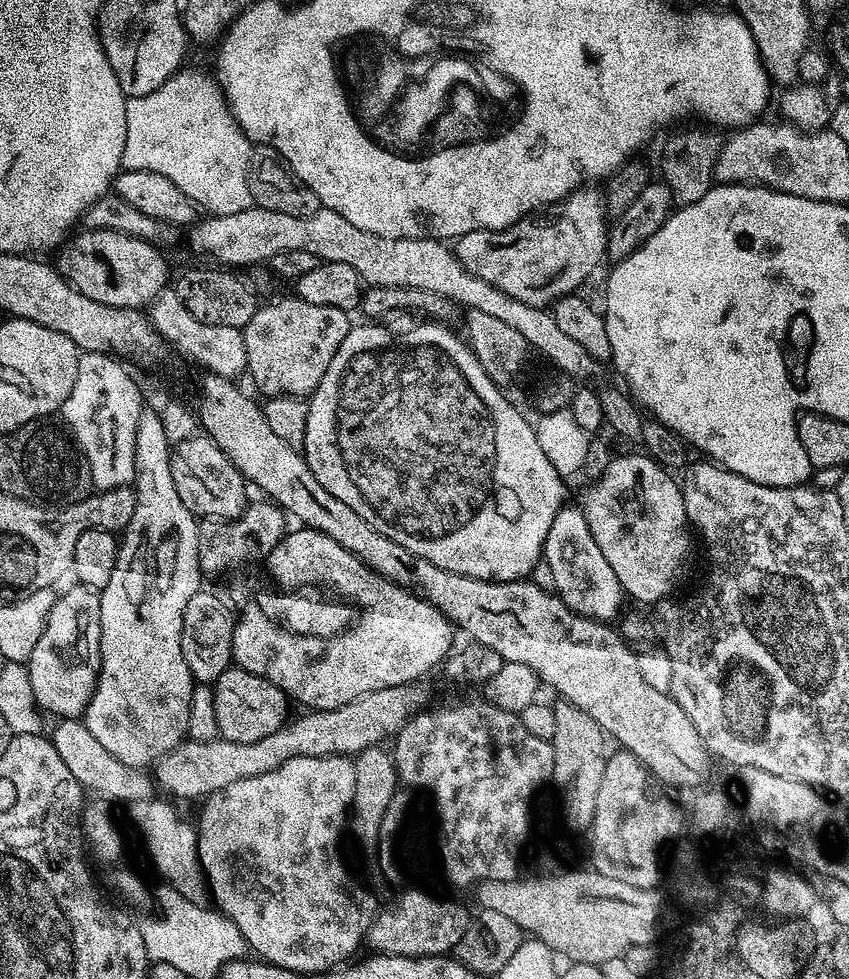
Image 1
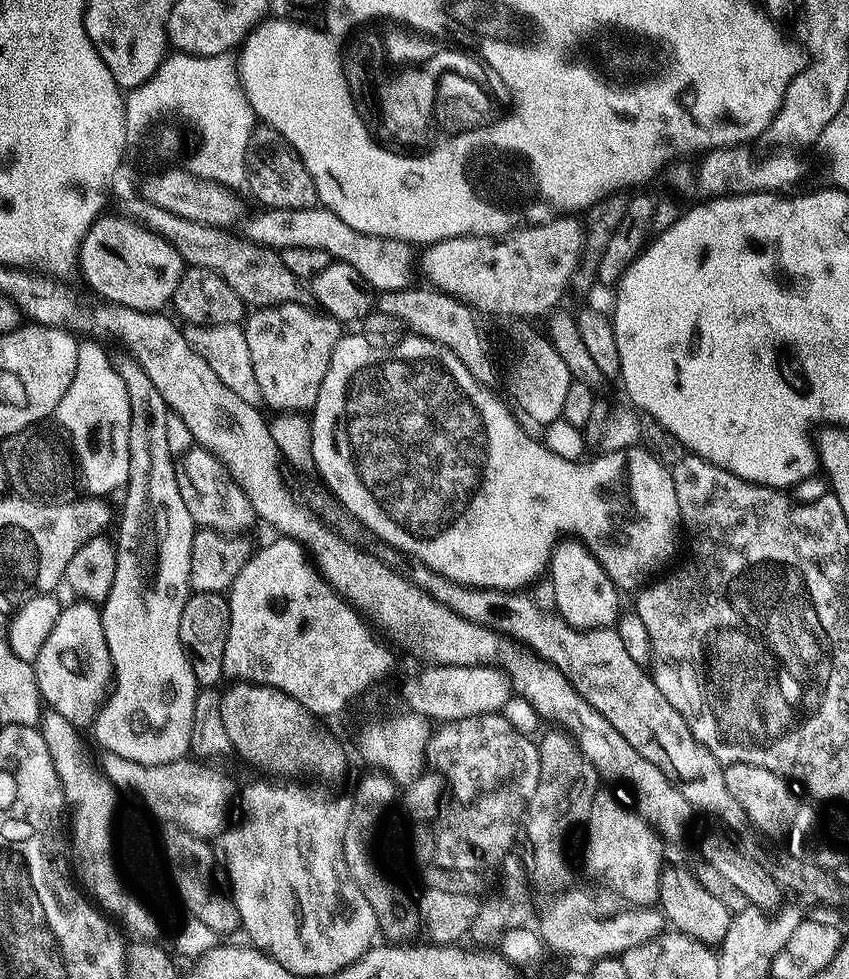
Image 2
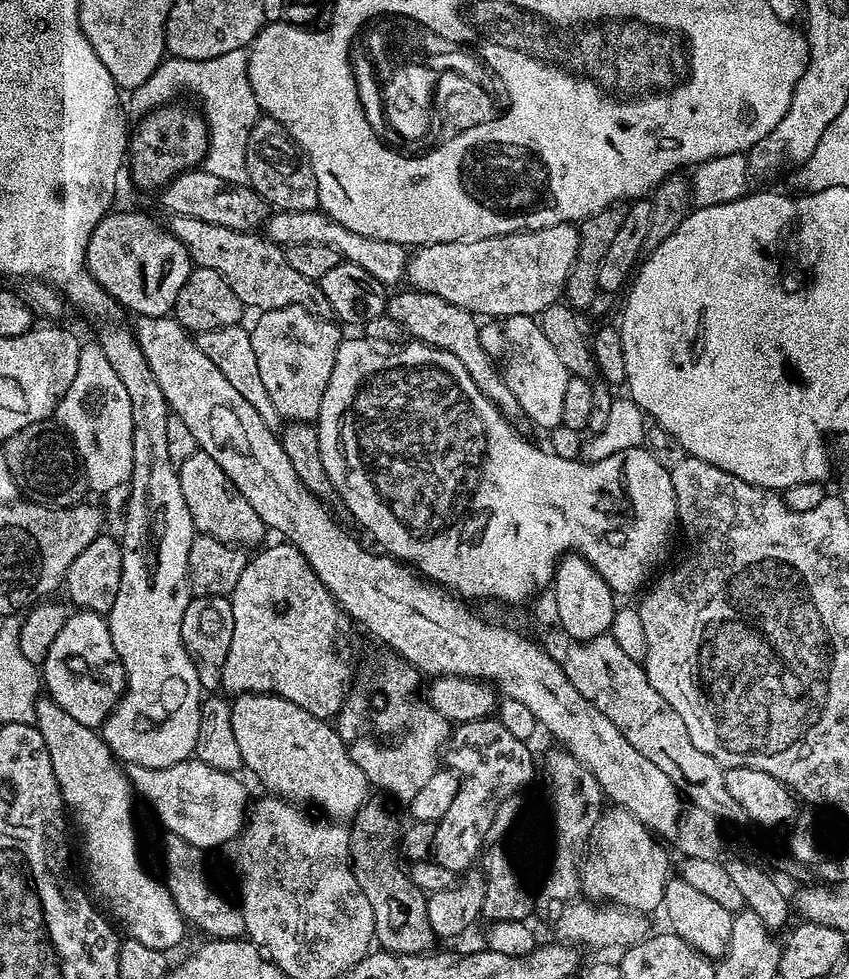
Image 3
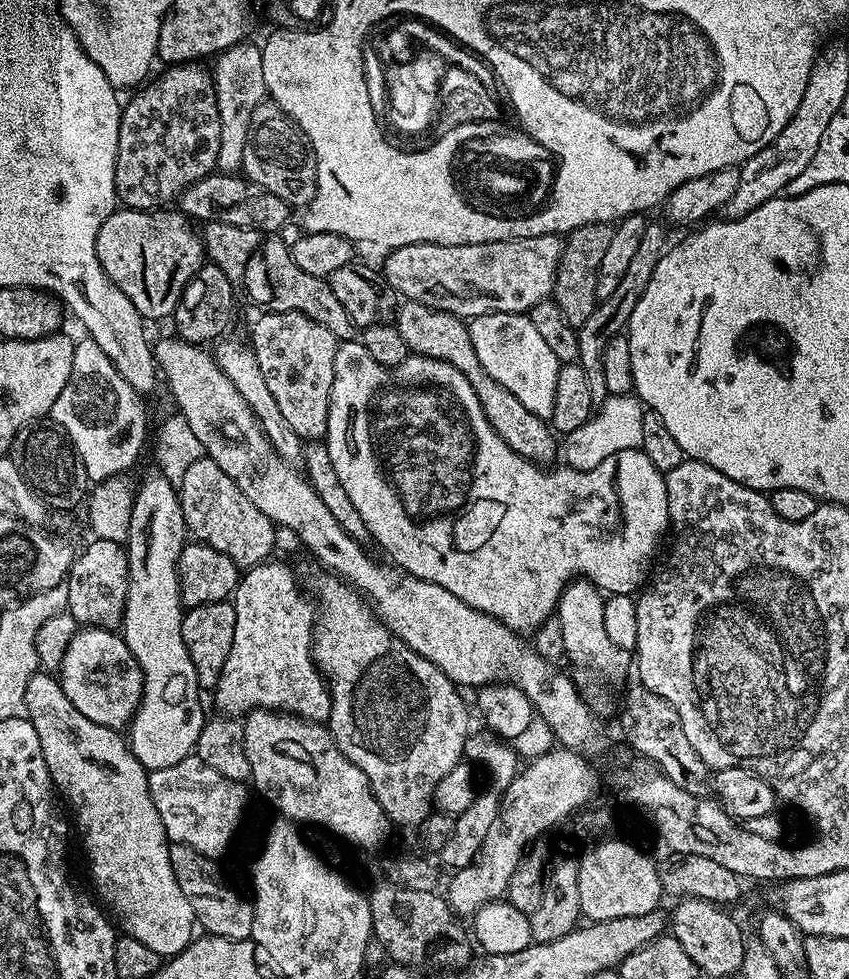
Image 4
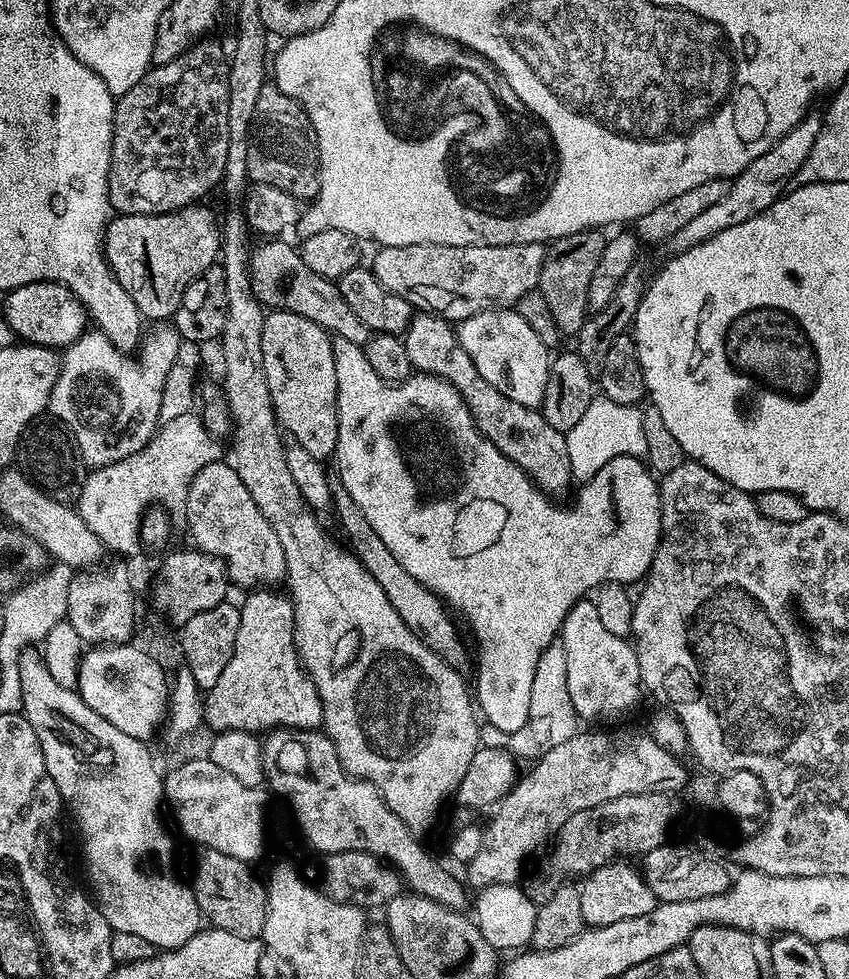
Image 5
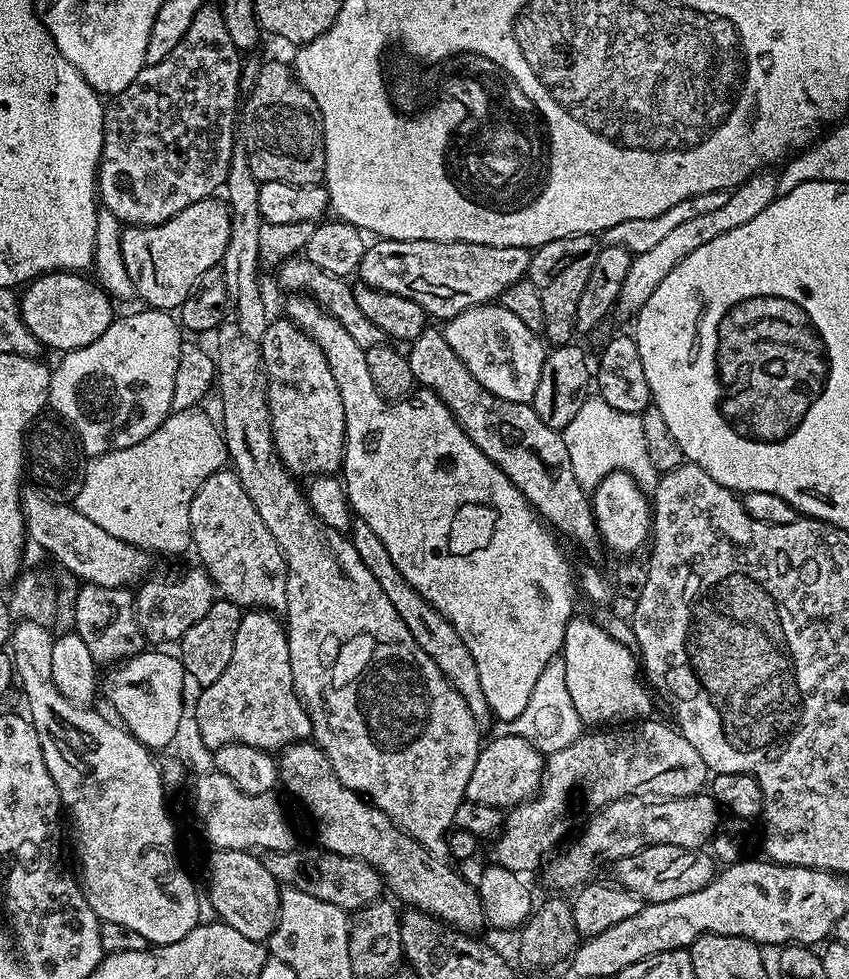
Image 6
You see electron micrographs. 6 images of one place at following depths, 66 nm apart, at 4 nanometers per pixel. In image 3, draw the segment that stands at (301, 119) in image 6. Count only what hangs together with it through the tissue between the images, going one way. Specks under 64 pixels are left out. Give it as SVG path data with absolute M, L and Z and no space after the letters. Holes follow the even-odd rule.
M257 119L255 126L250 130L246 142L246 174L250 187L273 209L281 212L315 212L320 207L314 170L308 165L296 141L277 120Z

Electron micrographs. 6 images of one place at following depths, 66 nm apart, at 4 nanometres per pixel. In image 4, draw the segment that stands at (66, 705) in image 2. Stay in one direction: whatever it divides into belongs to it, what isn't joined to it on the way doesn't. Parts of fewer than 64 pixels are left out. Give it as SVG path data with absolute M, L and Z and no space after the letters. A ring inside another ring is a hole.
M81 627L66 646L66 654L58 669L58 679L66 698L74 702L74 706L90 722L98 722L98 726L106 726L117 730L127 729L132 722L132 715L138 710L140 699L144 693L144 675L134 658L134 654L126 646L123 635L107 628Z

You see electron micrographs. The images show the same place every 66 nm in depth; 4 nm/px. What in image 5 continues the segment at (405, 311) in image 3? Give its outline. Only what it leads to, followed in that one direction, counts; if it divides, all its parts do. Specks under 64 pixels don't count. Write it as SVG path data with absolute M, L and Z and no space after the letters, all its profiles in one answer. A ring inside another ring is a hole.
M417 311L402 339L411 367L416 372L449 380L460 391L477 430L494 442L501 454L513 460L549 497L560 498L567 490L568 483L574 480L570 470L570 454L566 454L565 433L554 430L554 426L550 426L550 422L546 422L544 415L537 409L514 402L486 382L474 366L474 358L460 345L457 329L443 316Z

